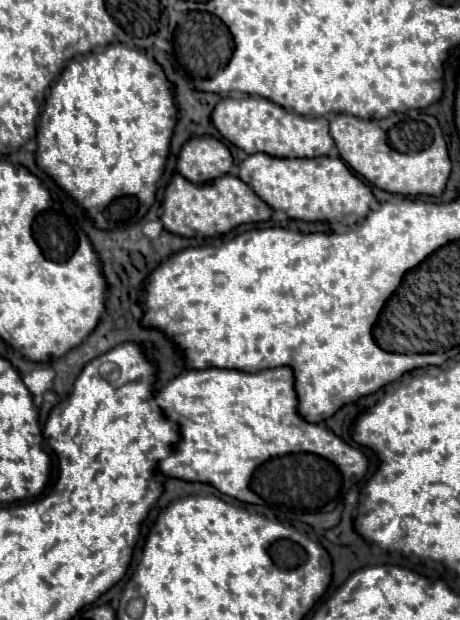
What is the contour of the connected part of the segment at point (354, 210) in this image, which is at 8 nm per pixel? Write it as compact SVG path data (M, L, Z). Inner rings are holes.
M251 154L247 156L239 166L239 178L253 188L253 192L273 210L283 210L289 218L303 220L303 222L333 222L339 220L341 210L341 222L345 226L353 226L361 222L367 212L371 210L373 194L369 186L365 186L357 176L351 174L347 164L341 158L273 158L267 154Z

